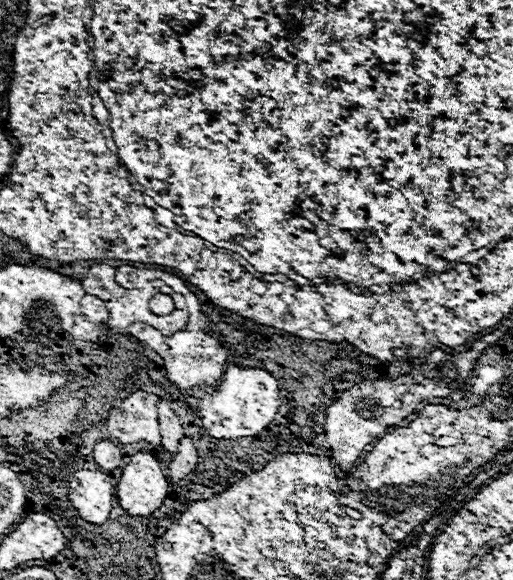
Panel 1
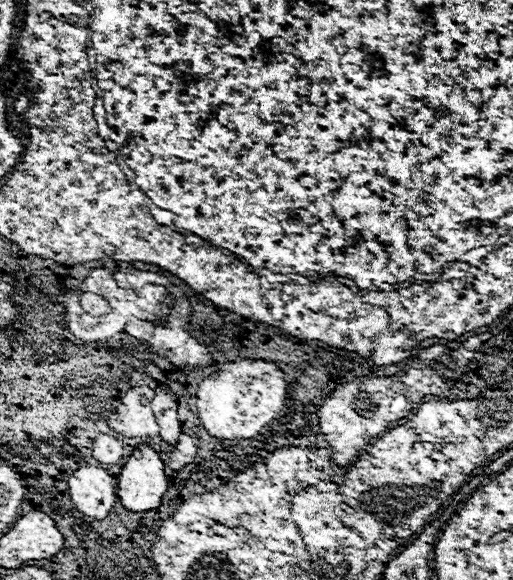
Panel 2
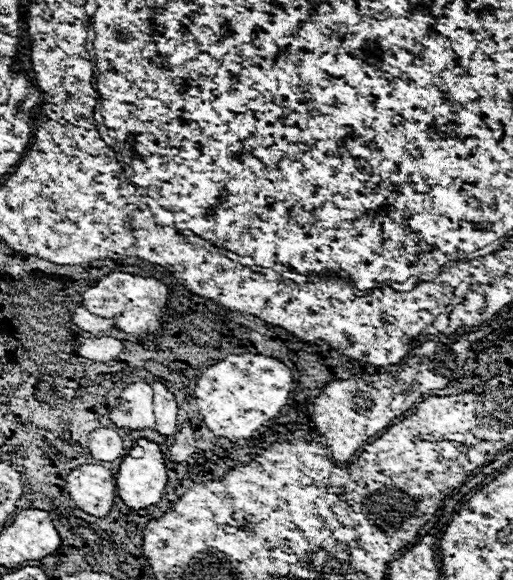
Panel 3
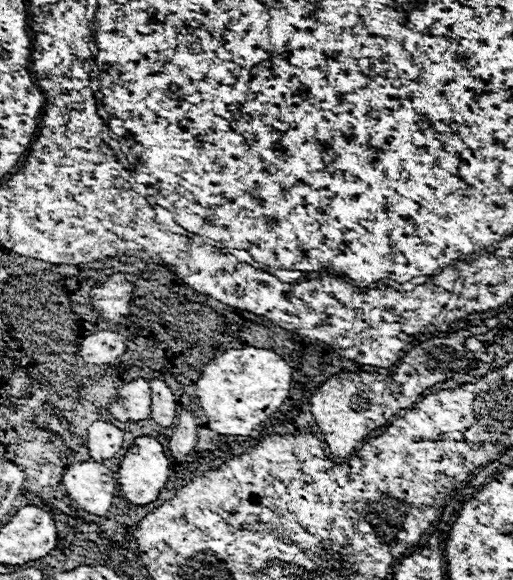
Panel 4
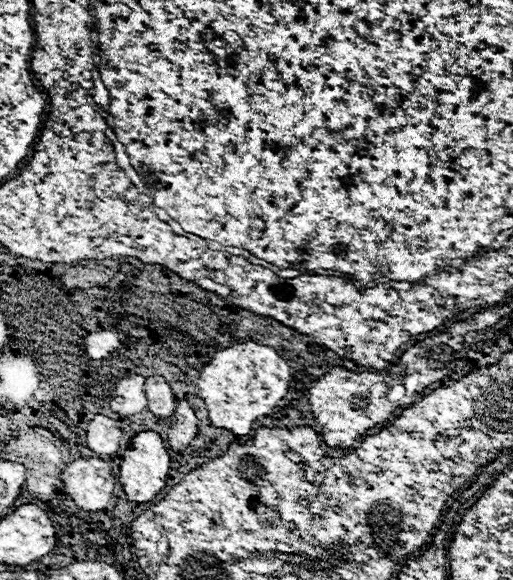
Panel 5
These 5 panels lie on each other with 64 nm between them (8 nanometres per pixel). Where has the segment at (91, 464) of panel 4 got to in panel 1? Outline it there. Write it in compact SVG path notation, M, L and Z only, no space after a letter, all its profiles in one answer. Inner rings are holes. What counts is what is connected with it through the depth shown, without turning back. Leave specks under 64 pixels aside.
M80 470L70 478L70 502L78 510L80 518L102 526L112 510L116 488L108 474L96 470Z

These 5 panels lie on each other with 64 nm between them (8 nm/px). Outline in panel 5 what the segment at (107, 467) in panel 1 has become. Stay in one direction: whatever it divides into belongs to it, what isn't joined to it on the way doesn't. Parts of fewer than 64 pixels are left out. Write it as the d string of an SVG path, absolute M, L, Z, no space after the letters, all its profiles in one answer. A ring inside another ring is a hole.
M98 414L88 424L86 444L96 456L114 456L120 450L120 436L122 436L122 430L118 422Z

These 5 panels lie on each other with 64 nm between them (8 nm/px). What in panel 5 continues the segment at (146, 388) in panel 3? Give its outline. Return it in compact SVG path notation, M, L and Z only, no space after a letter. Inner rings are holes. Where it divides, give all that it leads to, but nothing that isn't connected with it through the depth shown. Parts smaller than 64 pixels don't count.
M130 374L122 378L112 392L110 408L120 416L134 416L148 410L148 398L144 394L146 378L138 374Z

